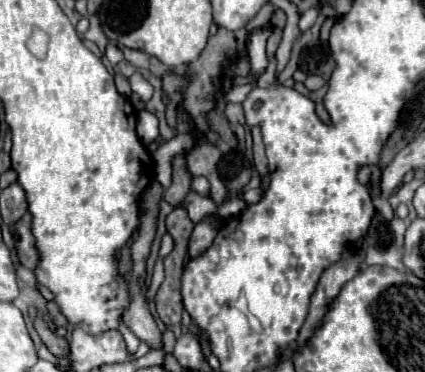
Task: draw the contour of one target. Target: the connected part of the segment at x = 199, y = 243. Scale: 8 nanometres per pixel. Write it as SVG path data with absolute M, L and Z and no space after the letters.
M201 221L195 225L191 239L189 239L189 257L199 257L201 253L205 253L205 249L209 249L209 245L213 243L213 237L217 235L217 231L213 229L211 221Z

